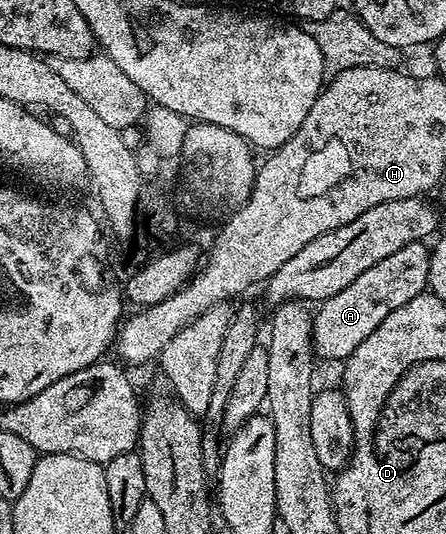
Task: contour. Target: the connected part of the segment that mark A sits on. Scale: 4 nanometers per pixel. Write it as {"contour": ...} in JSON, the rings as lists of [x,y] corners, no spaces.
{"contour":[[[415,241],[402,247],[402,251],[394,251],[394,255],[386,255],[386,259],[382,259],[382,263],[374,263],[374,267],[370,267],[370,271],[362,271],[362,275],[358,275],[358,279],[354,279],[354,283],[350,283],[350,287],[342,287],[342,291],[338,291],[338,295],[319,302],[312,318],[312,348],[315,356],[317,358],[325,357],[326,360],[337,361],[337,363],[348,358],[358,347],[358,343],[362,343],[362,339],[366,339],[366,335],[371,335],[382,323],[382,319],[386,319],[386,315],[390,315],[390,311],[398,311],[398,307],[402,307],[402,303],[410,303],[410,299],[414,299],[428,289],[430,261],[429,246],[425,242]]]}

